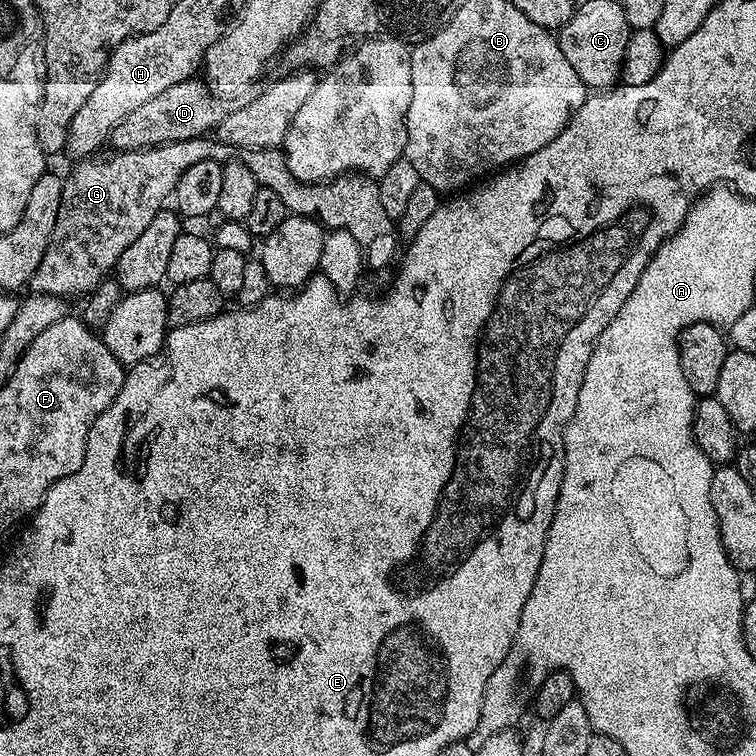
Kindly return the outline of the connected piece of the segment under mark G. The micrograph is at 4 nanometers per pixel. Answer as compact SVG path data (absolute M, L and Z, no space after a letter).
M207 136L160 144L158 147L140 148L138 151L116 152L106 161L102 156L77 161L69 176L63 179L62 201L58 208L54 233L51 234L51 242L43 254L41 265L31 276L29 289L36 294L61 298L87 295L115 269L122 251L146 230L154 215L167 205L165 202L173 197L182 173L196 162L212 160L225 164L235 159L237 154L236 148L215 142Z

